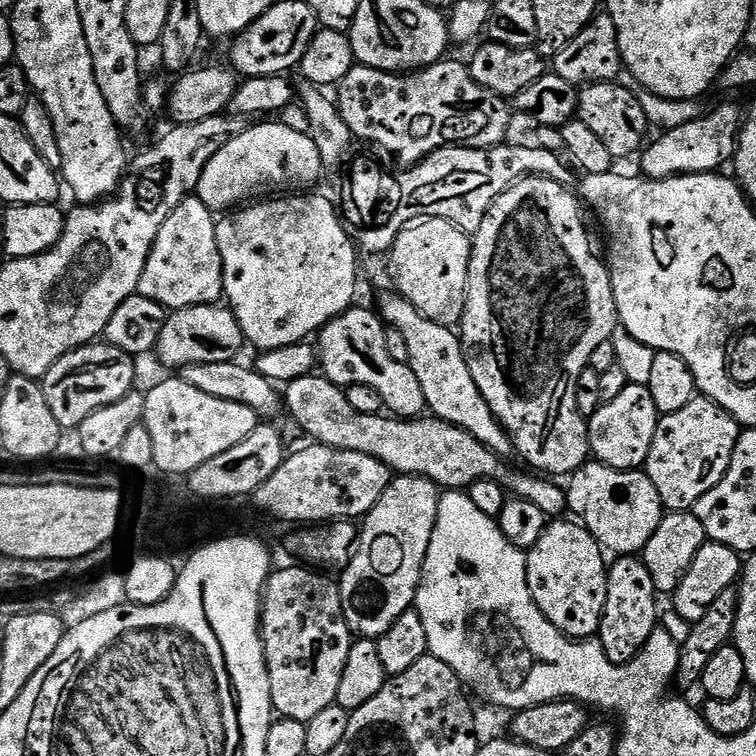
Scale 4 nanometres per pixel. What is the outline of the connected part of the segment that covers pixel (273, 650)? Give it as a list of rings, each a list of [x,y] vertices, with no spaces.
[[[308,566],[296,567],[298,568],[277,567],[269,575],[268,579],[264,581],[262,603],[260,605],[260,638],[264,642],[264,657],[266,658],[266,666],[270,674],[270,694],[272,695],[273,709],[285,720],[297,720],[307,724],[310,718],[314,718],[320,711],[326,710],[326,706],[336,703],[338,682],[342,679],[342,669],[346,666],[346,658],[350,654],[350,646],[352,645],[354,634],[348,629],[348,623],[342,614],[342,594],[340,593],[339,583],[335,579],[331,580],[328,577],[331,575],[325,574],[323,571],[313,570]]]

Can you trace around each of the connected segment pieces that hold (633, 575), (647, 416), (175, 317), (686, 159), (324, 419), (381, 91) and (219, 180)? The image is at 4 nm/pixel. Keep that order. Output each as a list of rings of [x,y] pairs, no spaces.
[[[617,555],[616,561],[608,564],[608,585],[606,586],[606,606],[602,610],[602,622],[598,639],[606,658],[615,664],[629,664],[646,646],[650,634],[654,634],[658,627],[656,621],[656,599],[658,593],[654,581],[650,579],[650,570],[646,570],[643,559],[639,555]]]
[[[627,384],[611,402],[601,403],[593,416],[587,417],[588,447],[597,461],[614,470],[640,470],[648,463],[650,442],[662,413],[654,406],[654,398],[646,384]]]
[[[219,303],[192,304],[188,308],[177,308],[169,315],[167,322],[162,326],[162,332],[158,334],[154,356],[157,356],[166,367],[179,370],[191,364],[236,360],[239,357],[240,347],[245,347],[245,344],[242,326],[238,326],[238,318],[234,318],[231,308],[221,306]]]
[[[720,104],[712,113],[701,114],[696,120],[686,120],[682,126],[663,129],[656,141],[653,139],[639,153],[640,160],[639,171],[650,180],[665,180],[671,176],[693,176],[703,172],[719,173],[724,163],[731,161],[736,154],[736,146],[740,138],[740,129],[742,127],[742,108],[736,104]]]
[[[323,374],[303,376],[283,389],[286,412],[317,444],[338,450],[354,450],[378,458],[393,473],[401,476],[425,476],[444,490],[467,490],[479,480],[497,480],[515,499],[529,500],[550,518],[560,518],[568,512],[568,493],[555,479],[531,471],[515,472],[474,434],[466,434],[458,426],[435,418],[393,418],[388,414],[358,414],[346,398],[344,389],[330,382]]]
[[[445,58],[439,64],[432,64],[429,68],[421,68],[411,74],[383,72],[377,68],[357,66],[350,70],[350,74],[346,74],[346,78],[340,80],[335,92],[334,101],[353,137],[357,141],[369,140],[370,143],[393,152],[404,166],[419,164],[431,152],[449,146],[493,147],[507,137],[504,135],[508,132],[508,123],[512,116],[514,117],[513,109],[505,97],[478,86],[467,63],[459,64],[451,58]]]
[[[256,122],[238,138],[226,142],[202,170],[202,178],[194,193],[214,214],[224,214],[243,205],[255,192],[263,188],[284,188],[280,190],[308,190],[320,176],[322,163],[309,134],[290,130],[281,122]]]

